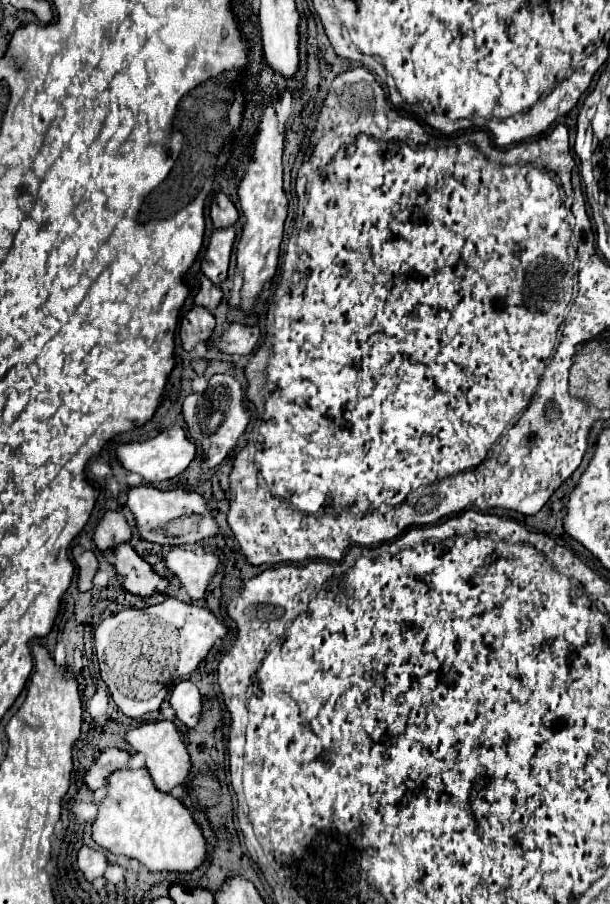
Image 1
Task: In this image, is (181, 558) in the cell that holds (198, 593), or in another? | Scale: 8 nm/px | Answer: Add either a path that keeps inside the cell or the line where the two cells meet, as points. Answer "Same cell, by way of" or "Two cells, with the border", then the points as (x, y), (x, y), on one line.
Same cell, by way of (188, 576)

